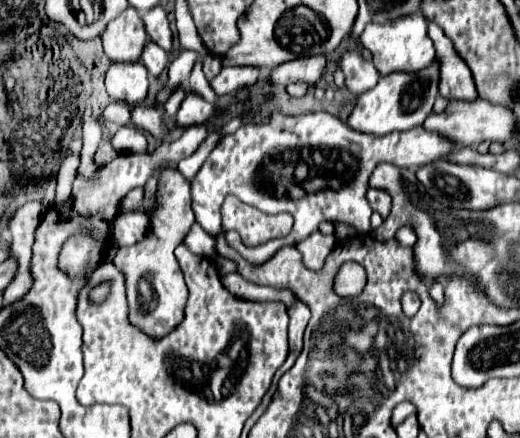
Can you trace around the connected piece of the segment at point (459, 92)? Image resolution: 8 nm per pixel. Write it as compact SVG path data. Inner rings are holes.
M430 22L428 36L437 50L439 62L439 92L445 98L459 98L459 100L475 100L477 88L471 78L471 70L465 60L455 52L453 42L445 36L445 32Z

